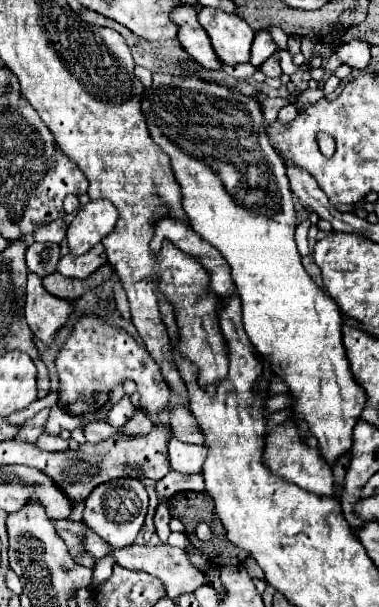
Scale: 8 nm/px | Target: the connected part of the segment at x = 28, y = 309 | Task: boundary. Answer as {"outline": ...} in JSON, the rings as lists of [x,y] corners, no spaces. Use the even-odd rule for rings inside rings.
{"outline":[[[34,273],[28,275],[28,287],[26,287],[26,305],[24,305],[24,317],[36,339],[44,345],[50,345],[54,341],[54,335],[58,329],[62,329],[68,321],[68,317],[74,311],[74,303],[50,295],[42,287],[42,279]]]}

